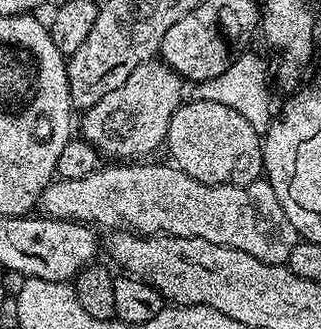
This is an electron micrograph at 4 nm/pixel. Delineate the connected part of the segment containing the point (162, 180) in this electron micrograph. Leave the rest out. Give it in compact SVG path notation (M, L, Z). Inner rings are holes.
M151 161L103 165L80 179L52 181L43 191L42 214L52 219L73 219L96 228L126 229L140 235L197 237L237 249L248 260L266 263L286 264L293 245L301 242L299 231L285 217L285 209L281 209L281 201L277 201L277 193L273 193L266 178L260 177L244 187L209 185L198 183L166 162L147 162Z

